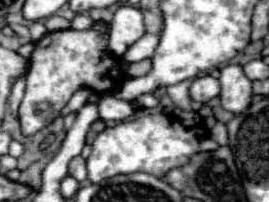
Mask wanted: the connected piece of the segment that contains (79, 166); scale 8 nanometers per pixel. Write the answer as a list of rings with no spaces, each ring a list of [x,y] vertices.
[[[75,156],[75,158],[69,162],[69,174],[75,176],[79,182],[87,178],[87,168],[85,168],[85,158],[83,158],[83,156]]]

